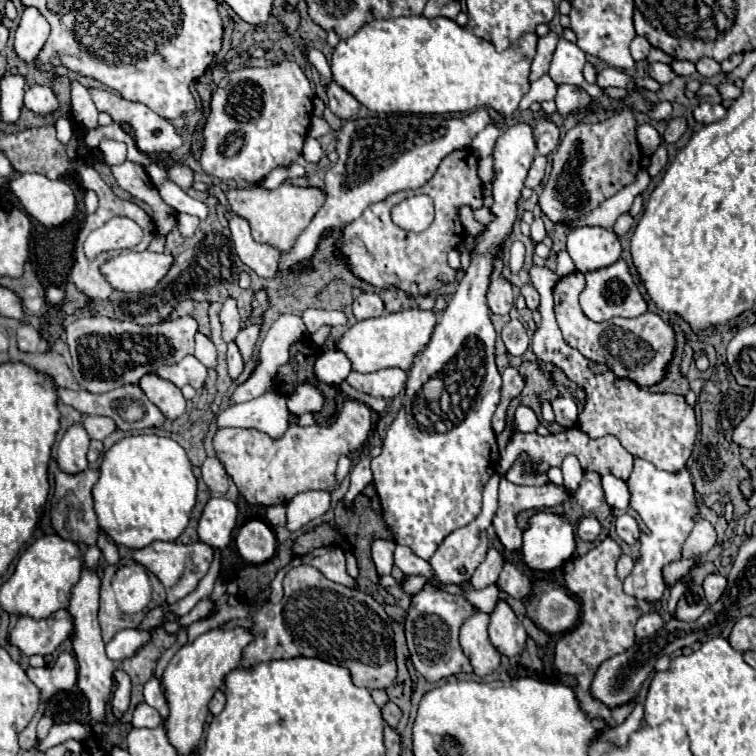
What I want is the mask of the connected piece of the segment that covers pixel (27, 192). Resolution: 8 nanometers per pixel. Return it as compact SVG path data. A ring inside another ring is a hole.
M22 174L10 182L24 210L44 226L60 226L74 218L76 198L64 180L50 180L40 174Z

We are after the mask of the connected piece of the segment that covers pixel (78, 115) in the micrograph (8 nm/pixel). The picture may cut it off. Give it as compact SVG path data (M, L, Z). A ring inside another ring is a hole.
M78 81L71 83L72 115L77 124L87 130L98 127L99 112L88 90Z

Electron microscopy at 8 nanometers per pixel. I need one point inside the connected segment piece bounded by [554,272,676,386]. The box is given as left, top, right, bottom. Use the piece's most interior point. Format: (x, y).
(640, 348)

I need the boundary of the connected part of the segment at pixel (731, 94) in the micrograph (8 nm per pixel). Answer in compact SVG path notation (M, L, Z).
M730 82L720 84L720 86L718 86L718 90L720 90L720 94L722 94L722 98L724 98L724 100L736 100L736 98L742 94L742 90L740 90L738 86L730 84Z

